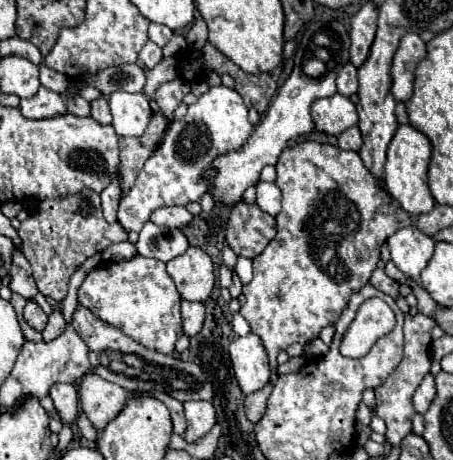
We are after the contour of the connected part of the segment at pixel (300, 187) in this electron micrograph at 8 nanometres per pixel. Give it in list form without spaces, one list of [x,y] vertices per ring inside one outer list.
[[[305,140],[283,150],[275,168],[275,184],[283,192],[283,210],[277,216],[277,236],[259,256],[253,258],[253,280],[243,286],[245,302],[239,310],[249,322],[251,332],[261,336],[265,344],[273,370],[271,384],[277,380],[277,354],[295,342],[307,344],[315,340],[321,328],[335,324],[343,308],[347,308],[351,294],[359,292],[369,282],[371,272],[377,268],[381,258],[379,248],[383,242],[395,230],[411,224],[411,214],[405,212],[385,186],[381,186],[381,180],[365,168],[357,152]]]

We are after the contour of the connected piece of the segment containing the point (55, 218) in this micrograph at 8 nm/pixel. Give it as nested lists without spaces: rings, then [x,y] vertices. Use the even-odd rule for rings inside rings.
[[[81,190],[75,196],[63,200],[45,200],[39,204],[39,210],[31,214],[21,228],[17,230],[23,240],[21,252],[33,268],[33,278],[43,296],[61,302],[67,296],[67,286],[71,274],[81,268],[81,264],[93,254],[109,248],[115,242],[127,240],[127,232],[119,222],[109,224],[101,212],[99,194],[93,190]]]

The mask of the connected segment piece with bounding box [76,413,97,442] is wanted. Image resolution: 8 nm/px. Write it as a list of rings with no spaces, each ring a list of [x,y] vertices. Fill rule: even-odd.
[[[80,413],[76,420],[76,424],[79,427],[81,434],[88,440],[92,440],[97,442],[97,432],[91,422],[89,422],[88,418]]]

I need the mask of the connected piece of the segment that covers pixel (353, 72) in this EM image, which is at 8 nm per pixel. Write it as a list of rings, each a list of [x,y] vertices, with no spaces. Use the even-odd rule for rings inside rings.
[[[345,64],[337,76],[337,90],[343,96],[351,96],[357,92],[357,68],[349,64]]]

